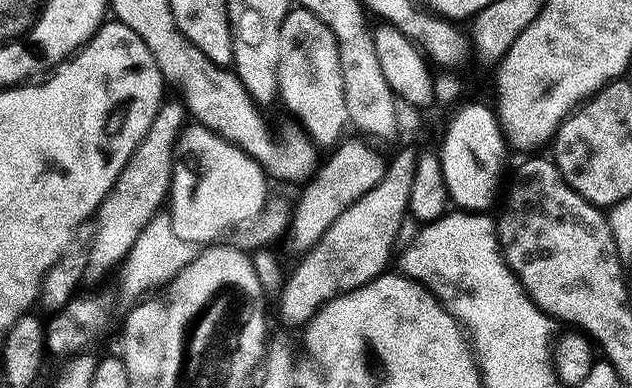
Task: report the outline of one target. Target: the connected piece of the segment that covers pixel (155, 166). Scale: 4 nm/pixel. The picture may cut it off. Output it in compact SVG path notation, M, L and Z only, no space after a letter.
M179 99L171 100L160 105L146 138L142 138L138 150L134 150L126 170L122 170L118 182L110 190L94 217L96 228L94 227L92 237L92 253L87 275L89 281L108 276L115 268L117 271L127 260L130 250L134 250L134 242L142 238L142 230L150 226L155 216L161 215L163 208L160 207L169 203L176 146L184 129L190 124L188 109Z

